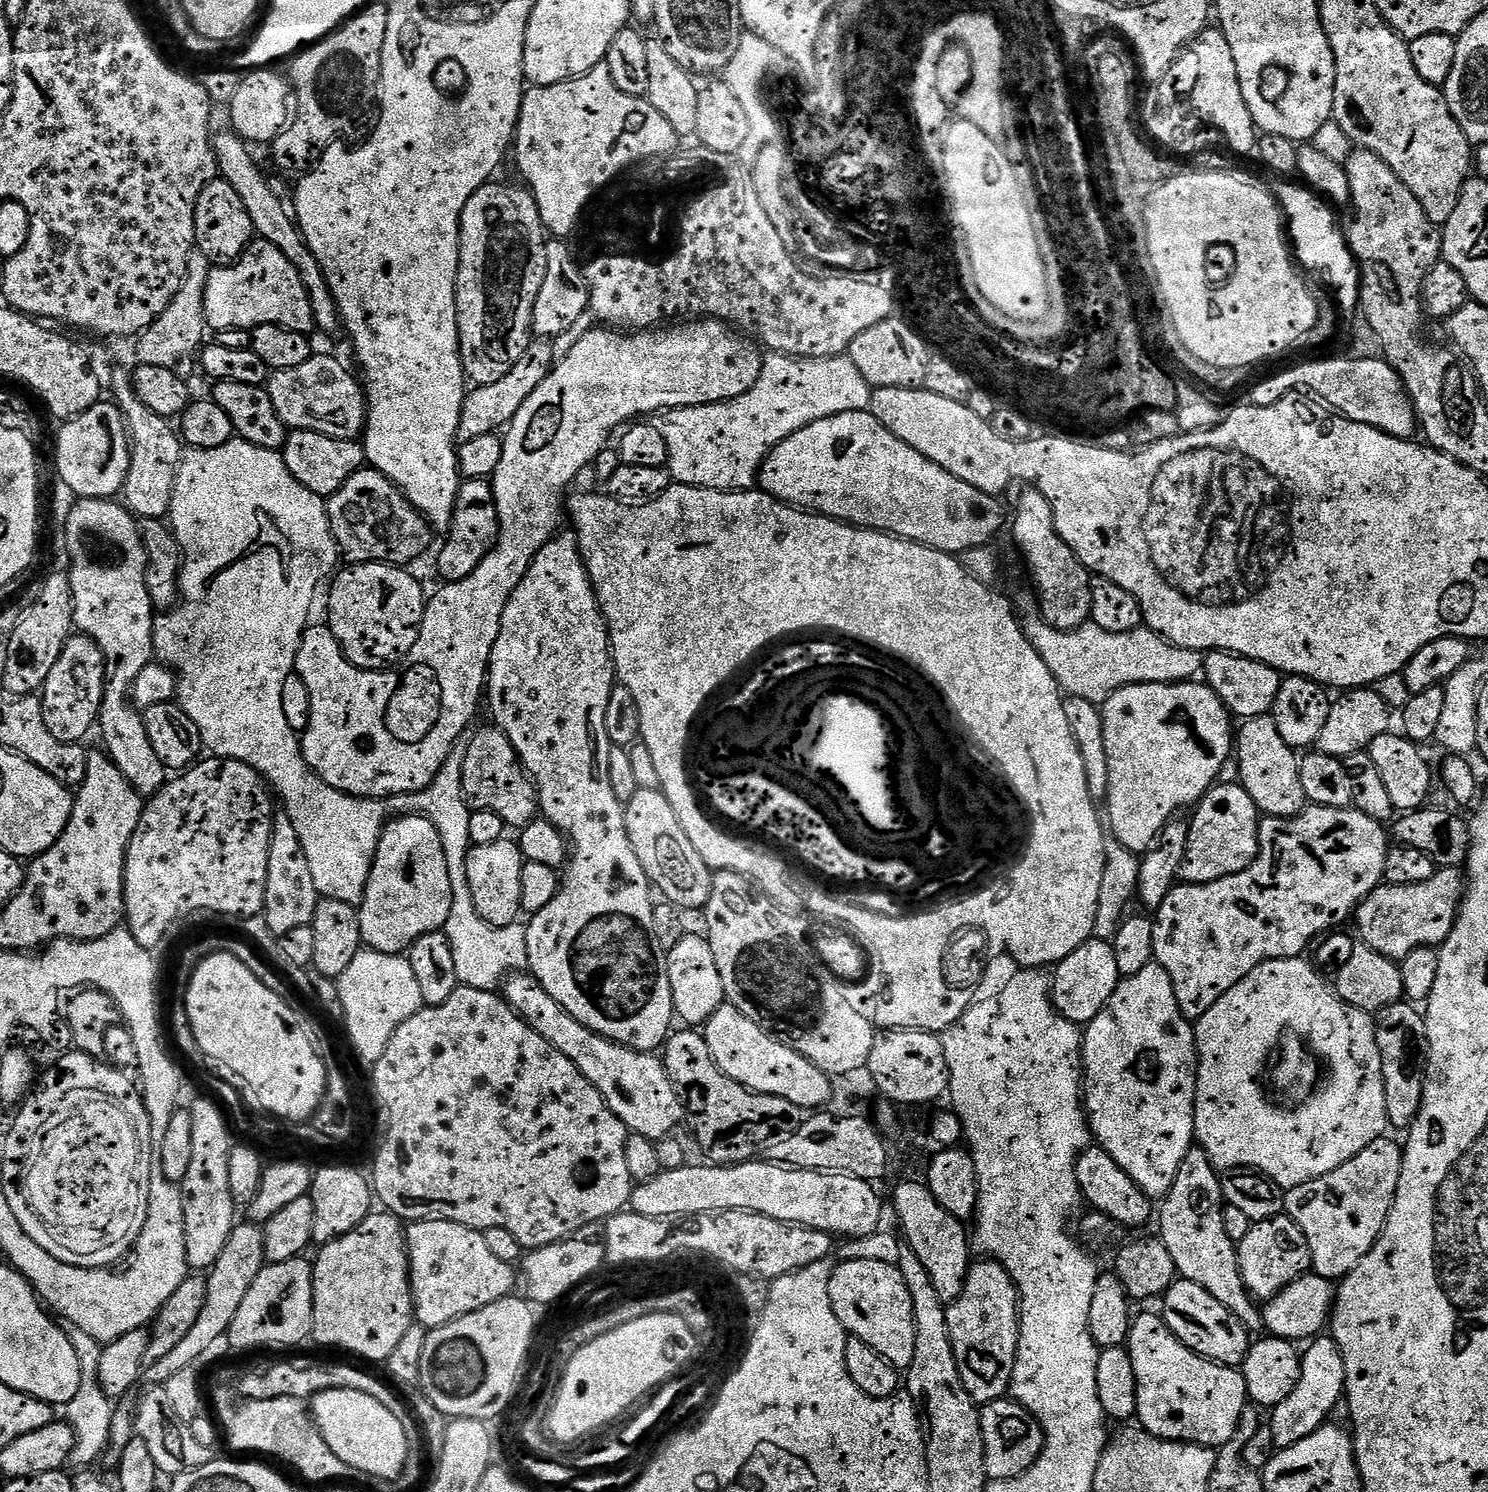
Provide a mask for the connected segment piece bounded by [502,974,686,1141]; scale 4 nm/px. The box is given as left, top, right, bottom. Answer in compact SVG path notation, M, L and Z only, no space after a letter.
M513 974L507 977L502 988L502 995L511 1008L530 1025L542 1038L546 1038L606 1098L610 1110L629 1130L646 1138L657 1141L673 1135L672 1132L683 1120L686 1120L686 1109L670 1082L668 1072L664 1069L663 1059L650 1052L635 1052L624 1044L615 1044L605 1036L599 1036L594 1030L582 1026L531 974Z

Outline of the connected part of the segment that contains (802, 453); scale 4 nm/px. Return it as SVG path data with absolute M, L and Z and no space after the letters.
M871 411L843 412L834 414L830 418L822 418L802 430L798 430L790 438L786 438L775 450L764 459L764 465L760 468L758 484L763 491L768 492L775 500L782 500L789 505L815 512L821 516L829 516L832 520L842 520L845 524L855 524L858 528L871 528L874 532L886 532L899 536L901 540L912 540L915 544L925 544L928 548L936 548L940 552L959 554L971 548L982 548L993 543L992 539L1000 532L1004 524L1004 508L997 497L986 494L970 482L962 482L962 478L954 478L942 466L938 466L930 458L918 454L918 450L911 448L906 442L899 440L894 433L886 430L878 418L872 416Z

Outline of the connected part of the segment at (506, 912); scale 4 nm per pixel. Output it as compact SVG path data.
M515 839L490 842L490 846L474 846L466 858L466 873L478 914L489 926L510 926L521 919L522 870L526 861Z

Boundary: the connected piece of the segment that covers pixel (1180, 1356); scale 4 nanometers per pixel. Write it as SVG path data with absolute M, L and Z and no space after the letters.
M1139 1313L1133 1319L1126 1347L1138 1382L1135 1419L1139 1427L1160 1440L1181 1440L1217 1450L1234 1438L1242 1410L1250 1402L1243 1371L1215 1364L1190 1350L1157 1313Z

